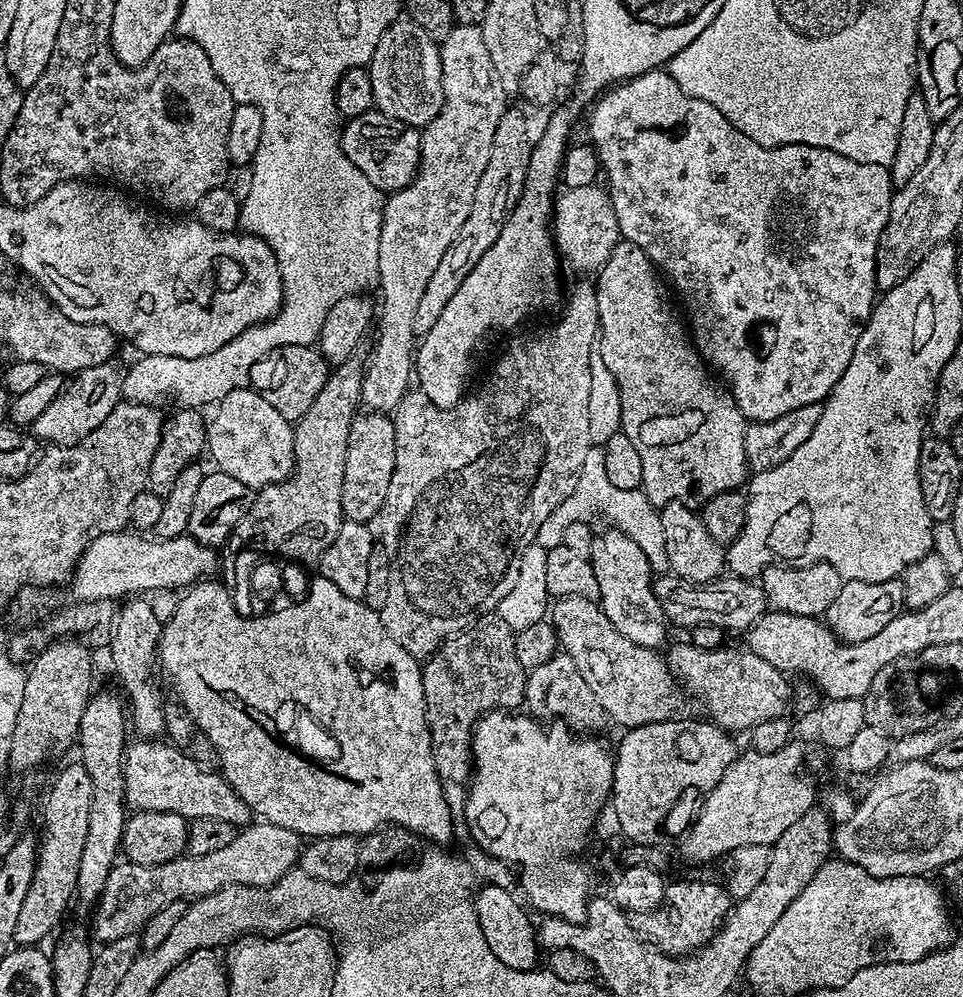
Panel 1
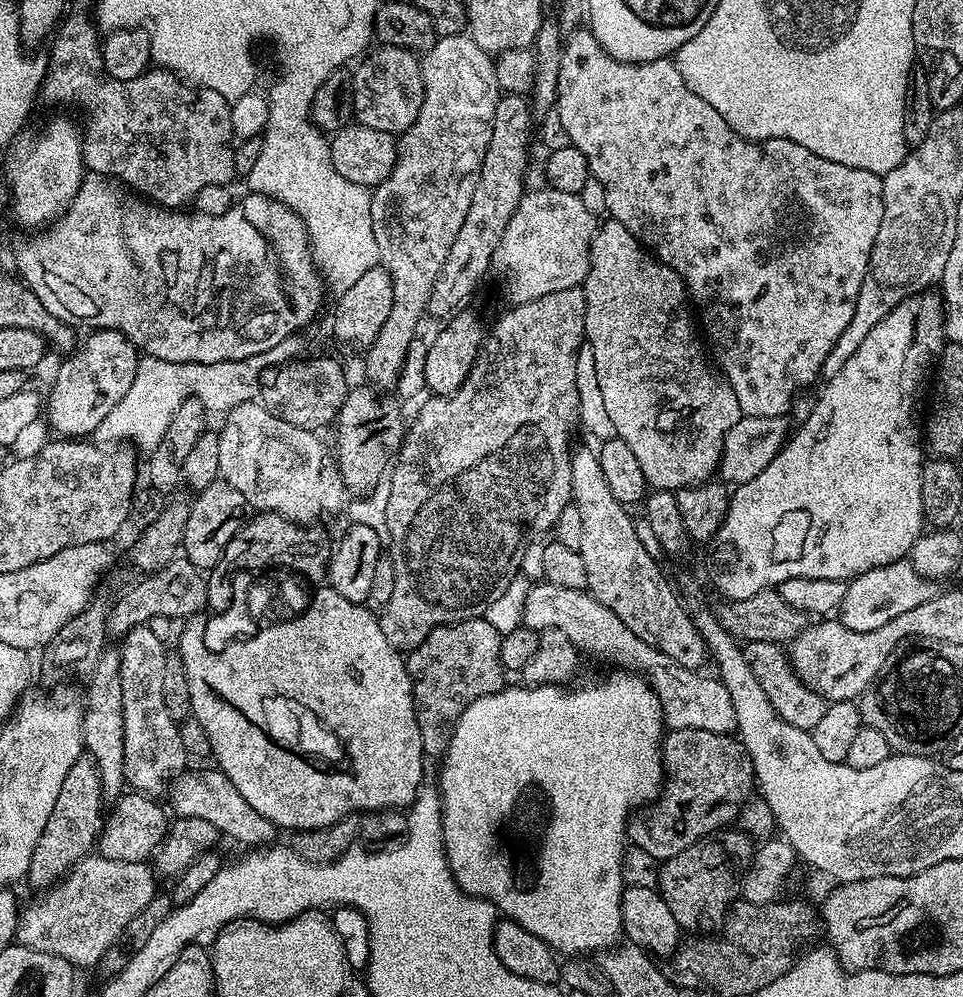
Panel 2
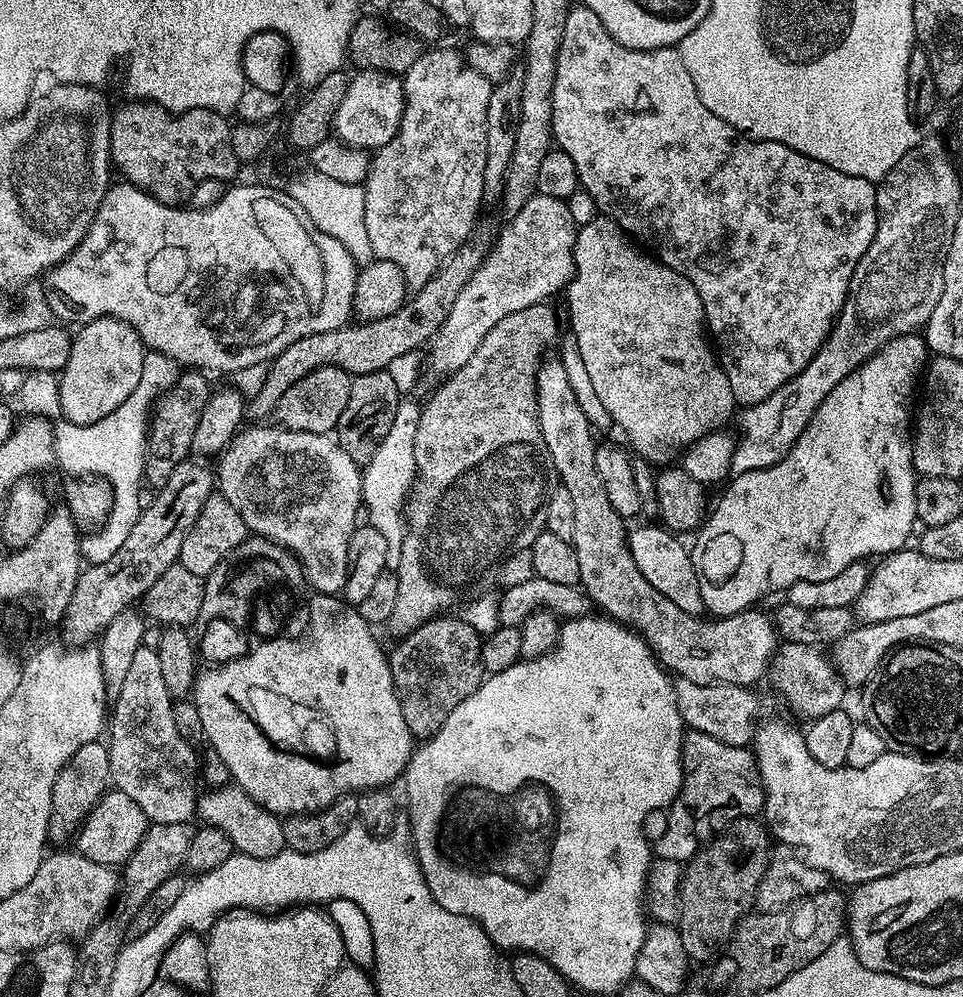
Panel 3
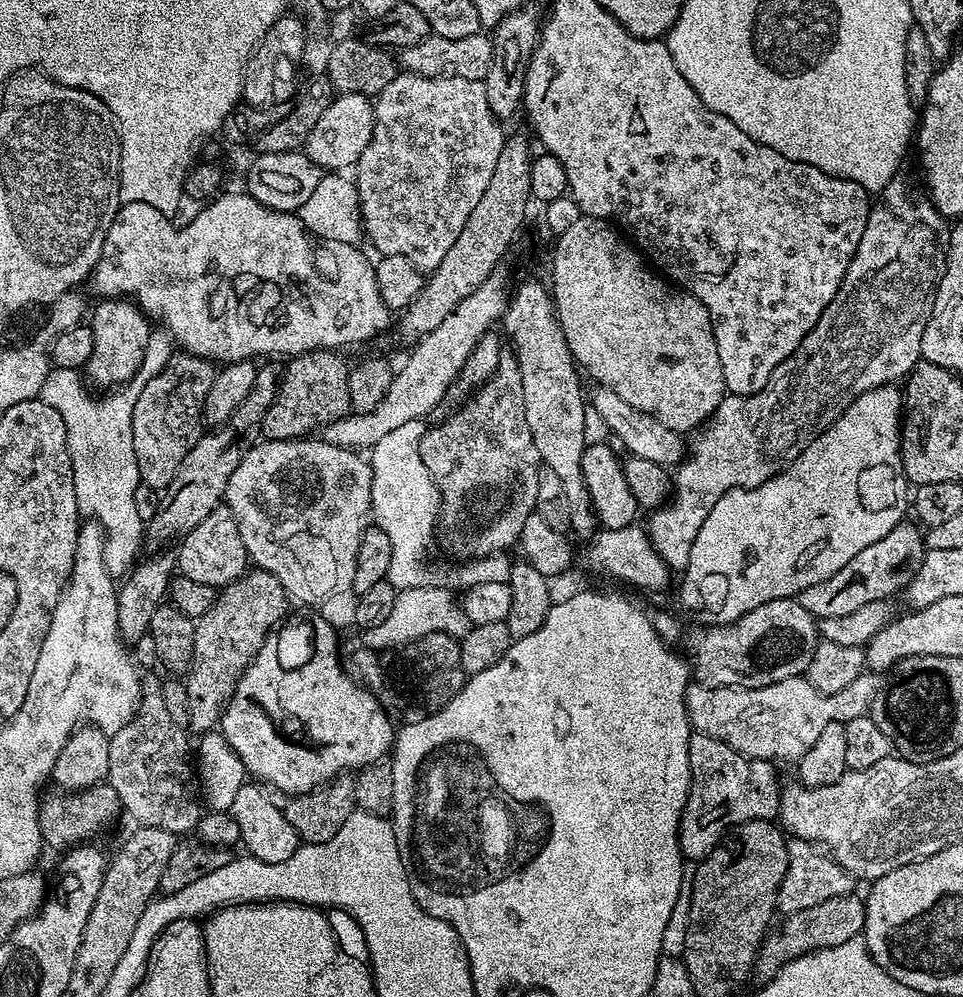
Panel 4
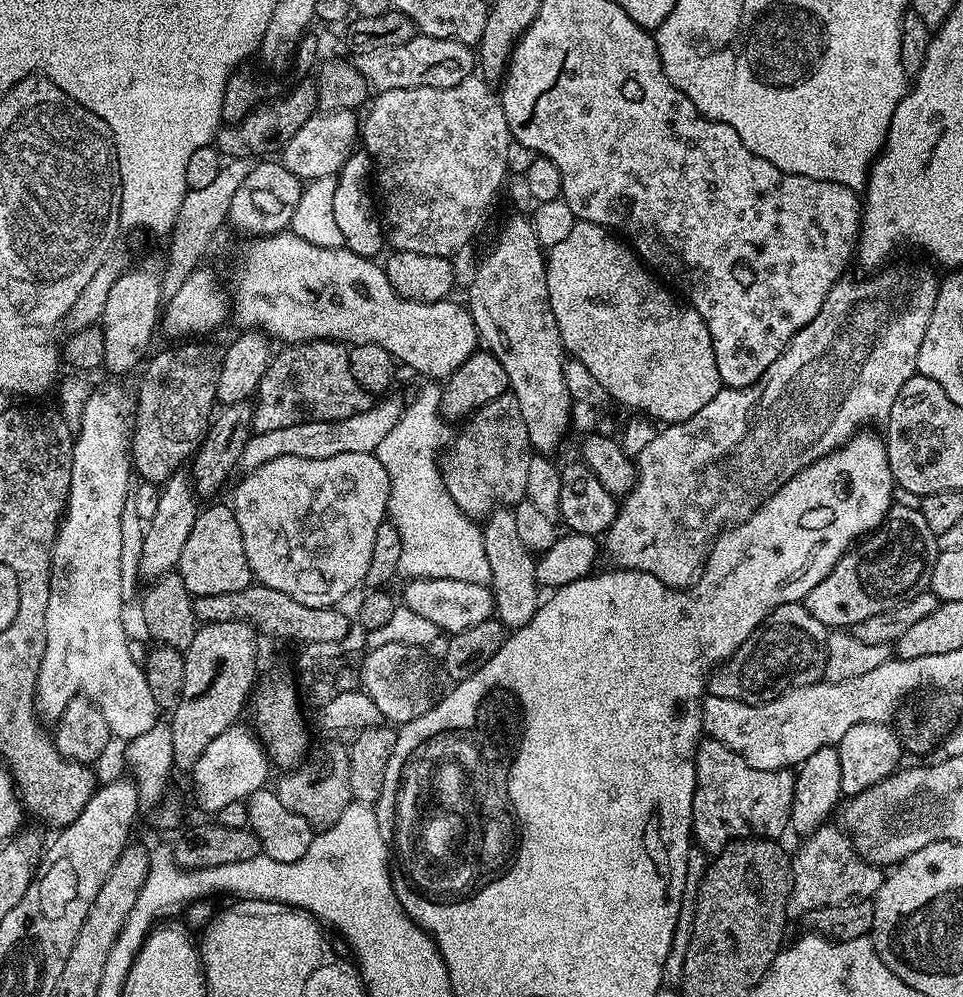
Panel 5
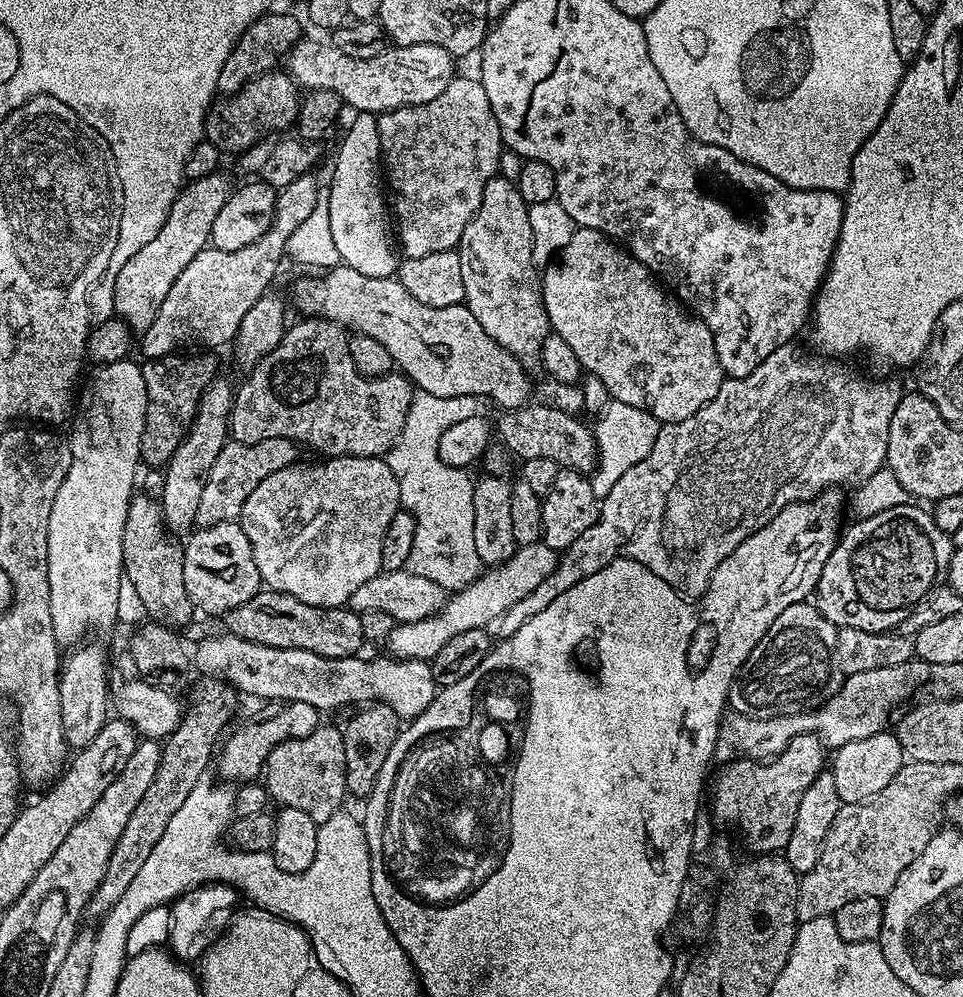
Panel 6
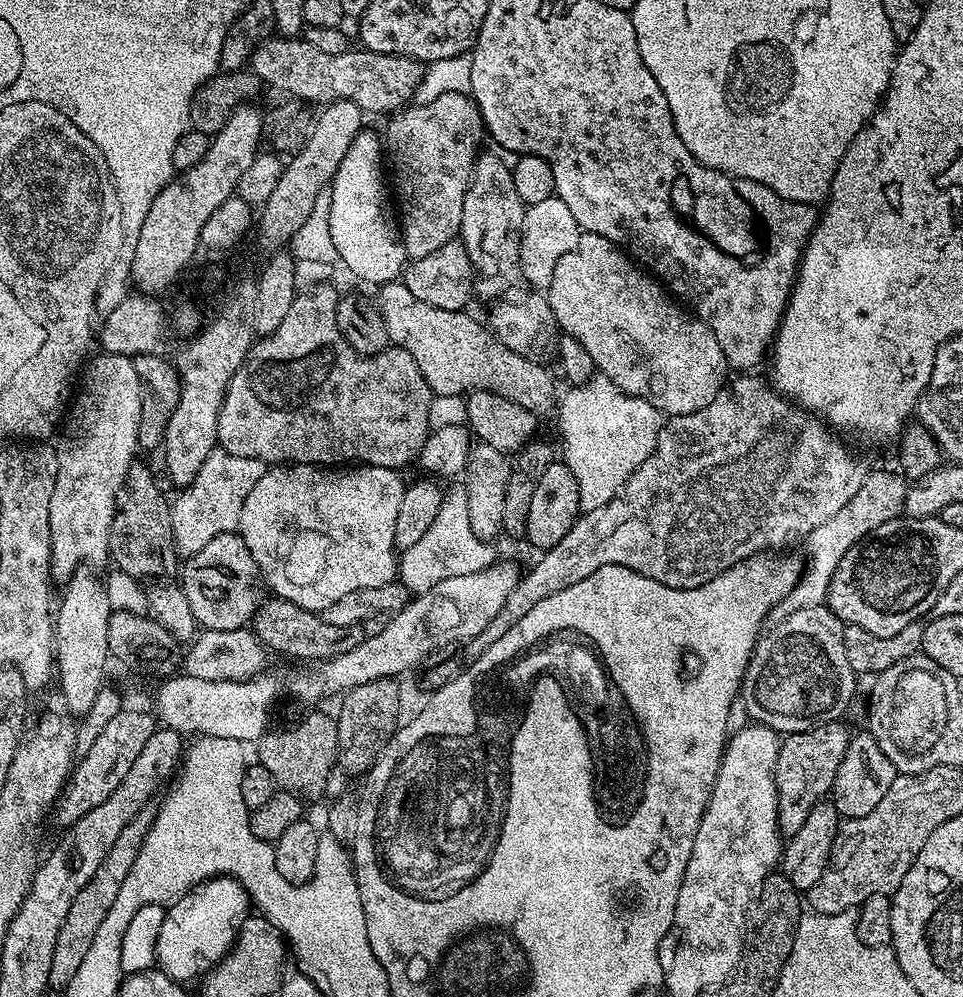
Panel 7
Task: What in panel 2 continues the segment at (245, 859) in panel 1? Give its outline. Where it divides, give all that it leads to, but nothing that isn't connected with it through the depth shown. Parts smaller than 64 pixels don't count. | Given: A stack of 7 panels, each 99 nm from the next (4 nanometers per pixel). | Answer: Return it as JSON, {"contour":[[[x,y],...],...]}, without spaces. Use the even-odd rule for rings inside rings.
{"contour":[[[89,854],[77,860],[60,883],[41,891],[40,897],[21,911],[15,943],[66,958],[77,969],[95,969],[122,930],[157,896],[156,879],[157,873],[147,863],[118,862]]]}

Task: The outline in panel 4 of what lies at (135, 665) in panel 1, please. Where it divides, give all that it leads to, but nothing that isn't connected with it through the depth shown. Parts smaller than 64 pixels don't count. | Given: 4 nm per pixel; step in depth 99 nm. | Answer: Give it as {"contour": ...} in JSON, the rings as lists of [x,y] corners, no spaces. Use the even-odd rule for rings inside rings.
{"contour":[[[159,679],[143,681],[136,715],[130,718],[130,722],[126,722],[126,726],[122,726],[122,730],[118,730],[118,734],[109,739],[110,766],[107,783],[112,784],[114,790],[118,790],[121,809],[125,813],[129,812],[137,820],[135,823],[139,827],[170,830],[177,834],[191,833],[202,815],[202,800],[193,784],[194,756],[191,751],[188,753],[189,733],[180,728],[174,718],[170,718],[166,705],[162,702],[160,686]]]}

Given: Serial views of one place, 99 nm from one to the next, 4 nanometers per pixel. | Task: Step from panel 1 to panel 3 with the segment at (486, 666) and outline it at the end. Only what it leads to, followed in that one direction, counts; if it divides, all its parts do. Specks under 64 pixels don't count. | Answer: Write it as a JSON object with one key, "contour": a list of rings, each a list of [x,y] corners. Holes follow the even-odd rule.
{"contour":[[[437,614],[432,619],[425,621],[424,624],[418,625],[409,636],[403,637],[396,649],[388,652],[388,665],[394,678],[394,686],[398,698],[402,702],[402,715],[406,717],[406,726],[412,731],[413,737],[417,741],[423,742],[432,737],[439,728],[450,718],[454,706],[474,690],[485,679],[486,673],[484,667],[480,664],[480,646],[482,643],[482,633],[474,630],[459,615],[456,614]]]}

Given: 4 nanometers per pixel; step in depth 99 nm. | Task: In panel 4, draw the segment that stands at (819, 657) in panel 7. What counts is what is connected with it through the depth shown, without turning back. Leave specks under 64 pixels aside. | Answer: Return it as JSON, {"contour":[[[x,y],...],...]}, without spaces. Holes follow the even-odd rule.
{"contour":[[[789,598],[766,602],[738,618],[733,624],[696,626],[684,640],[683,651],[690,665],[690,676],[695,683],[711,688],[761,688],[782,678],[804,676],[818,643],[818,624],[809,612],[802,610],[799,599]]]}

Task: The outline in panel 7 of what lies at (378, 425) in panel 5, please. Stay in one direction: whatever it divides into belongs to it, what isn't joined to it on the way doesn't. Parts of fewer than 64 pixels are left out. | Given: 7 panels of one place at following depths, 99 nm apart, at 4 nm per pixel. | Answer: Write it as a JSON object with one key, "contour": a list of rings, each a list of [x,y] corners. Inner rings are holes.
{"contour":[[[219,446],[202,462],[202,470],[183,489],[177,500],[171,501],[172,537],[176,543],[177,553],[187,558],[198,554],[206,542],[218,538],[218,534],[237,531],[242,518],[242,502],[246,502],[246,494],[254,490],[254,482],[262,478],[266,465],[262,460],[254,458],[238,458],[238,454],[230,454]]]}

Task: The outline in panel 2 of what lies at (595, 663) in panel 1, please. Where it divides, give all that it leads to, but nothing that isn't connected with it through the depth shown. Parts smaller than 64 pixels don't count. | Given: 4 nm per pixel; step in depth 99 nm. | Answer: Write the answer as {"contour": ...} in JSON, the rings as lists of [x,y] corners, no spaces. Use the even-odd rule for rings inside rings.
{"contour":[[[547,582],[533,583],[526,594],[522,624],[537,630],[562,630],[583,655],[585,652],[596,660],[609,660],[612,666],[643,676],[658,698],[664,723],[669,729],[710,730],[723,736],[737,731],[730,690],[726,690],[719,678],[700,676],[704,674],[674,662],[670,654],[662,654],[662,650],[650,646],[650,642],[642,642],[614,610],[602,606],[602,602],[595,600],[587,590],[569,590],[566,586]]]}

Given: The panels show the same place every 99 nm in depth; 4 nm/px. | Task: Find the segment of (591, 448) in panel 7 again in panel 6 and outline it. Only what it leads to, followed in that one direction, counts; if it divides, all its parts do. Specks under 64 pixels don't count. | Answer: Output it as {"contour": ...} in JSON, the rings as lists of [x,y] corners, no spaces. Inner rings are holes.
{"contour":[[[609,402],[594,422],[598,467],[591,473],[590,479],[594,494],[602,498],[610,494],[610,486],[614,486],[614,482],[618,482],[618,478],[622,478],[630,466],[638,466],[638,462],[650,454],[650,446],[654,446],[654,438],[658,438],[662,425],[641,408],[615,402]]]}

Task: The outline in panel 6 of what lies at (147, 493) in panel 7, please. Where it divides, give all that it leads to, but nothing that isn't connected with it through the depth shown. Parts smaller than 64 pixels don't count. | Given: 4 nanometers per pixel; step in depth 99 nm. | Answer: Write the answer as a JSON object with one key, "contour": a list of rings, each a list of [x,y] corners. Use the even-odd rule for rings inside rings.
{"contour":[[[133,495],[130,506],[126,510],[126,522],[122,530],[122,558],[127,583],[142,598],[142,606],[146,608],[149,619],[153,623],[164,624],[169,628],[181,629],[186,625],[194,609],[186,594],[186,578],[184,577],[184,544],[164,526],[164,511],[160,509],[160,501],[155,495]]]}

